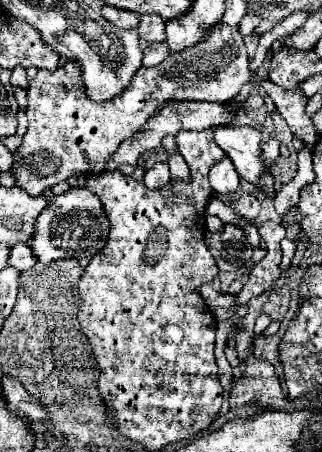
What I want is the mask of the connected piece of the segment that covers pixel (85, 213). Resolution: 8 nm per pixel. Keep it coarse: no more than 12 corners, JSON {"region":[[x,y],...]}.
{"region":[[90,188],[54,196],[36,236],[54,248],[32,248],[38,262],[92,258],[110,222]]}

